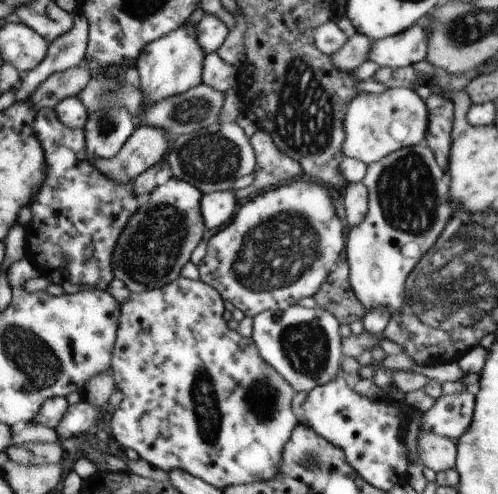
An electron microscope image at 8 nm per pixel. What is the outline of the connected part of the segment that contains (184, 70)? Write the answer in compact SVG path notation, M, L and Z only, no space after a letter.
M183 25L168 36L161 37L144 47L137 61L134 62L140 75L141 108L146 111L169 97L186 93L192 87L203 83L201 75L204 60L205 55L197 44L195 26L192 25Z

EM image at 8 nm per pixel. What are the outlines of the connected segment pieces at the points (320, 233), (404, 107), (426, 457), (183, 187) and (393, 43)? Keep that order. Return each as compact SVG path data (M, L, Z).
M292 182L292 184L286 184L279 188L260 192L259 196L248 200L238 207L234 219L226 227L211 233L208 242L208 252L198 264L198 271L200 272L199 280L214 287L220 296L226 299L227 302L230 302L230 304L233 304L238 310L242 311L245 317L254 318L264 311L284 311L292 306L292 304L297 304L300 298L314 297L319 293L326 283L328 274L332 274L336 270L336 262L340 260L340 256L344 252L344 244L347 244L346 236L344 236L344 224L336 216L330 190L326 186L320 186L320 184L314 184L314 182L308 182L308 184L306 182Z
M388 87L382 94L358 93L348 104L344 127L344 156L356 158L368 166L399 149L424 143L430 132L430 112L414 88Z
M420 431L418 452L420 464L432 469L435 473L455 468L457 444L448 438Z
M172 177L150 194L145 208L132 216L116 244L112 258L114 278L122 280L130 293L141 294L178 280L182 266L204 238L202 194L184 180Z
M429 16L426 17L426 24L421 20L411 29L404 33L396 34L386 39L378 39L371 45L371 50L368 59L375 62L380 67L389 68L405 68L416 64L417 62L423 61L427 58L427 22Z

